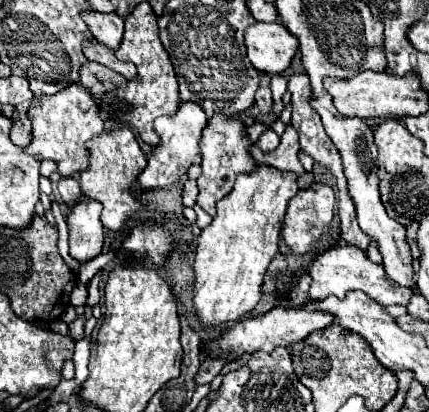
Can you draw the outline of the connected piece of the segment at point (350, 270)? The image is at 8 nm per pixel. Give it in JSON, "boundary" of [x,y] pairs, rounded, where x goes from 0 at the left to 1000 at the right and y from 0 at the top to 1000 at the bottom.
{"boundary":[[[781,597],[772,607],[758,607],[744,617],[734,631],[725,631],[706,665],[725,670],[725,704],[716,709],[716,733],[739,733],[758,728],[762,718],[786,718],[804,723],[809,709],[818,704],[841,704],[860,714],[869,728],[879,728],[888,743],[907,738],[949,738],[953,723],[963,718],[963,704],[925,694],[893,655],[893,646],[865,636],[846,607],[832,607],[832,597]]]}

